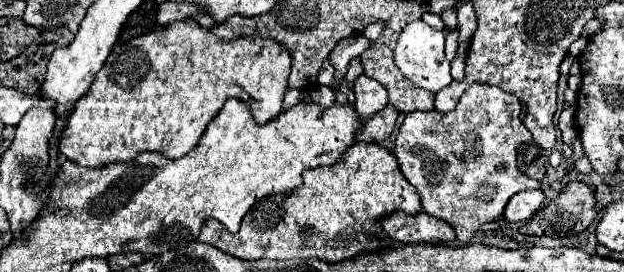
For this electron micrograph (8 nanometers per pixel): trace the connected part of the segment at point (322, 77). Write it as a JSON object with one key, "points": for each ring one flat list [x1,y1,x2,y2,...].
{"points":[[327,60,327,62,321,66,321,72,319,72,319,84,331,86,333,82,335,82,335,68,333,68,331,60]]}

